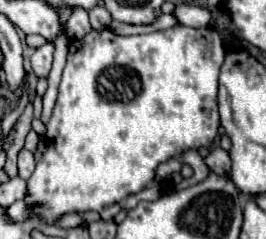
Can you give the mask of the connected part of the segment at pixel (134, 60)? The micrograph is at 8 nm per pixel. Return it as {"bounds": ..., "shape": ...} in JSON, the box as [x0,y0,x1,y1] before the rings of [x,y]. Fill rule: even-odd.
{"bounds":[26,25,224,223],"shape":[[[174,25],[166,31],[156,31],[156,33],[148,33],[148,35],[132,35],[132,37],[120,37],[114,35],[110,29],[102,29],[102,31],[90,31],[88,35],[84,35],[82,39],[72,39],[70,41],[70,53],[68,53],[68,61],[62,73],[62,81],[60,81],[60,91],[58,91],[58,101],[52,113],[52,119],[46,123],[46,135],[44,135],[44,147],[36,149],[36,169],[32,173],[32,177],[28,179],[28,195],[26,195],[26,203],[40,203],[40,207],[36,209],[36,215],[42,215],[48,223],[54,223],[60,215],[64,213],[84,213],[88,209],[92,211],[102,211],[108,205],[120,203],[124,201],[128,195],[142,191],[156,175],[156,169],[160,163],[182,155],[188,149],[200,149],[200,147],[208,147],[216,135],[218,135],[218,127],[220,127],[220,117],[218,117],[218,105],[216,105],[216,93],[218,93],[218,73],[220,73],[220,65],[224,61],[224,37],[216,27],[186,27],[186,25]]]}

